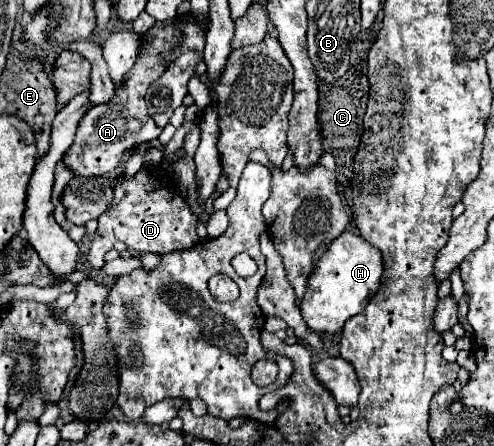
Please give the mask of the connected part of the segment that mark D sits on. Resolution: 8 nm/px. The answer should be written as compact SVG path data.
M143 168L131 180L119 182L117 188L113 190L113 200L107 212L99 216L99 228L93 236L87 260L93 268L101 268L105 262L103 256L115 246L115 242L125 242L133 254L137 252L161 254L161 252L185 250L199 240L195 226L197 218L189 210L185 198L177 190L169 188L161 176L153 176L147 172L147 168Z

